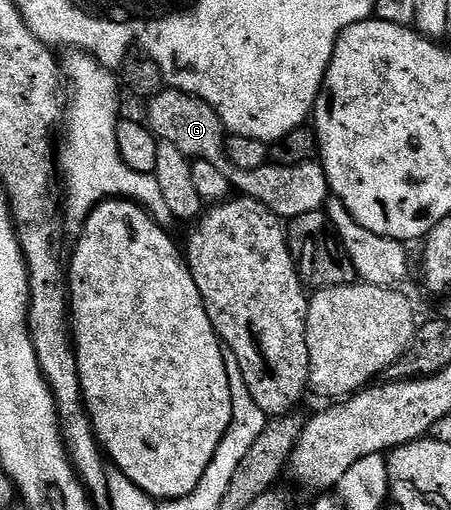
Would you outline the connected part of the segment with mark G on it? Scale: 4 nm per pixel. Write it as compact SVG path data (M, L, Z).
M172 87L162 88L160 93L154 97L148 98L149 118L147 124L153 130L158 141L166 141L179 147L179 151L183 151L183 155L193 161L206 161L215 167L219 167L219 171L223 171L223 175L227 175L230 186L240 196L251 197L256 201L263 203L272 213L282 219L292 219L299 215L307 215L308 213L318 212L329 200L331 194L329 192L329 184L327 183L327 175L325 169L316 160L307 163L299 163L298 165L275 165L266 163L263 167L259 167L255 171L243 171L239 167L235 167L235 163L231 163L225 155L225 142L227 140L227 130L221 121L221 114L213 106L205 101L200 101L198 97L192 97L190 93L183 93L179 89Z

